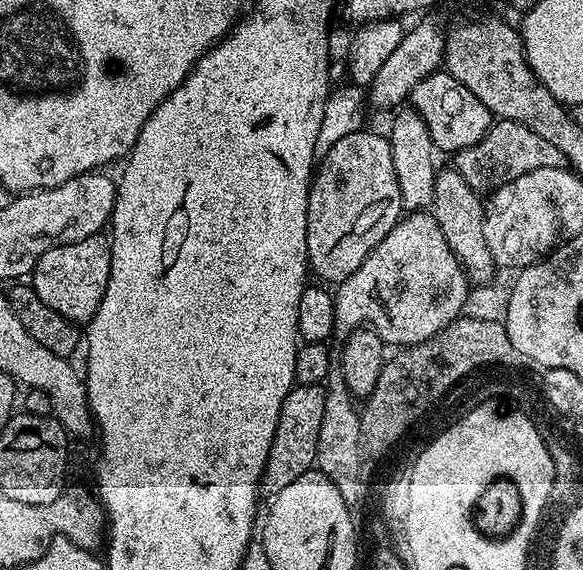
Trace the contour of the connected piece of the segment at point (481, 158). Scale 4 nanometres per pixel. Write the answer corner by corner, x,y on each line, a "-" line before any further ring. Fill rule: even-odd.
506,118
494,121
487,136
479,140
479,144
466,150
458,150
455,161
455,169
459,176
478,192
497,190
501,185
523,176
524,173
532,172
535,168
561,168
566,165
563,152
559,152
555,144
547,144
547,140
531,132
531,128

